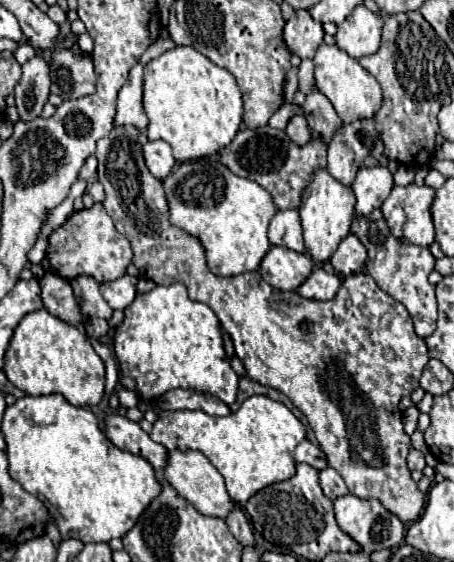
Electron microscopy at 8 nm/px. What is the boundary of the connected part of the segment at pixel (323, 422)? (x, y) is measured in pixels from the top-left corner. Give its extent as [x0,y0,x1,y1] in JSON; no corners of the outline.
[96,126,428,524]

